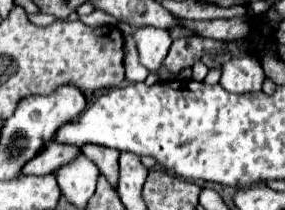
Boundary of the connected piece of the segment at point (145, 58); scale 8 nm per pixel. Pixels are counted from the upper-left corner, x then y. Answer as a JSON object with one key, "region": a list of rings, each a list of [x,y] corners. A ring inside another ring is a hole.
{"region":[[[139,27],[139,29],[135,29],[135,33],[131,37],[135,39],[135,47],[139,51],[139,61],[151,73],[157,73],[161,81],[173,79],[173,75],[169,75],[167,71],[161,69],[161,61],[165,59],[167,51],[171,47],[171,41],[173,41],[169,31],[161,31],[155,27]]]}

